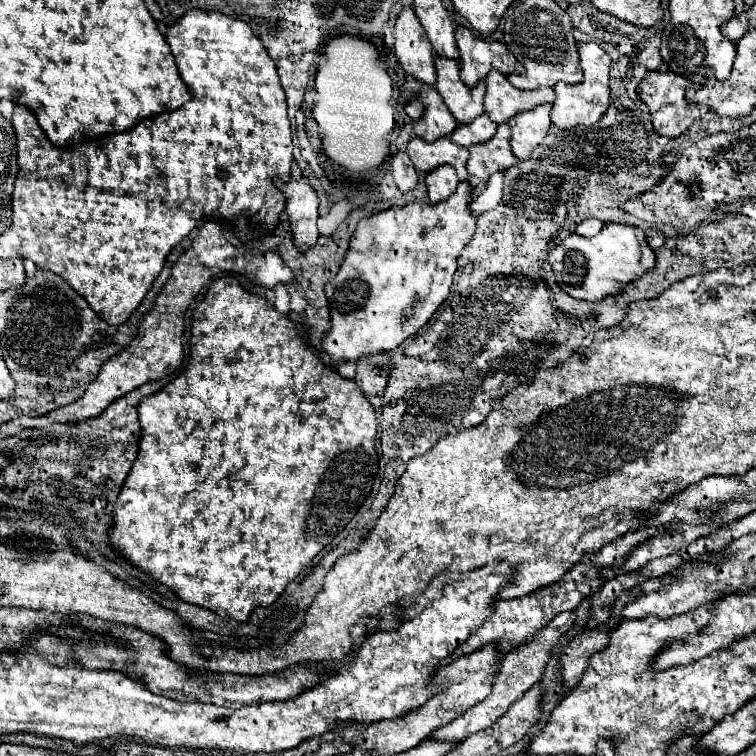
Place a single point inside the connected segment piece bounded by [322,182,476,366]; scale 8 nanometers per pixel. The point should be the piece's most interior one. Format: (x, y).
(398, 270)

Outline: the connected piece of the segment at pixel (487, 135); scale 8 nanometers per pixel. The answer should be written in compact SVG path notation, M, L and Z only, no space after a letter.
M486 114L478 116L474 122L470 124L460 124L456 128L456 132L452 132L448 138L458 144L458 146L464 146L464 148L470 148L474 144L484 144L488 142L494 134L496 134L496 128L498 124L492 122Z

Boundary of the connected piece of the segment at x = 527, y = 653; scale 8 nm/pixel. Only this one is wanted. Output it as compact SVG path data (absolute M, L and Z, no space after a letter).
M562 612L562 614L556 616L552 622L548 622L548 624L536 634L534 640L530 640L530 642L522 644L520 648L508 652L506 658L500 662L500 668L498 668L498 672L496 672L496 682L494 682L494 686L492 686L492 694L490 694L484 702L472 706L472 708L470 708L466 714L462 714L458 720L454 720L454 722L438 728L438 730L432 734L432 738L456 742L456 740L464 740L466 736L470 736L470 734L474 734L474 732L480 732L480 730L486 730L488 726L492 726L492 724L500 718L500 714L504 714L504 712L510 708L512 702L520 700L520 698L524 696L524 692L530 690L530 688L542 678L544 668L546 668L546 664L548 664L548 660L550 660L550 656L552 656L552 650L556 648L560 636L566 634L566 632L574 626L574 620L576 620L576 612Z

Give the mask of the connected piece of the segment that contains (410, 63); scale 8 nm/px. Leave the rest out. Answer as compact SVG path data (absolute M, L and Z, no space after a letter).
M408 6L400 12L394 28L396 38L396 58L406 74L416 80L434 86L436 70L434 70L434 52L428 44L428 36L424 36L424 28L420 28L414 10Z

